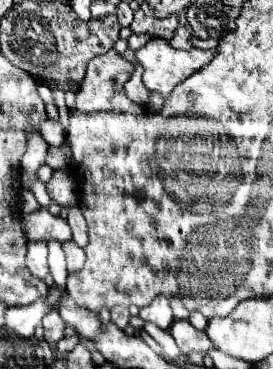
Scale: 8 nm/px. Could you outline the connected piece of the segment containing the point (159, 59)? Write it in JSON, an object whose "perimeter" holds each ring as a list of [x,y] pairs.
{"perimeter":[[[151,38],[141,50],[135,52],[137,60],[143,66],[143,82],[151,92],[167,96],[179,82],[189,78],[193,72],[207,66],[217,50],[199,50],[189,52],[173,48],[167,40]]]}

